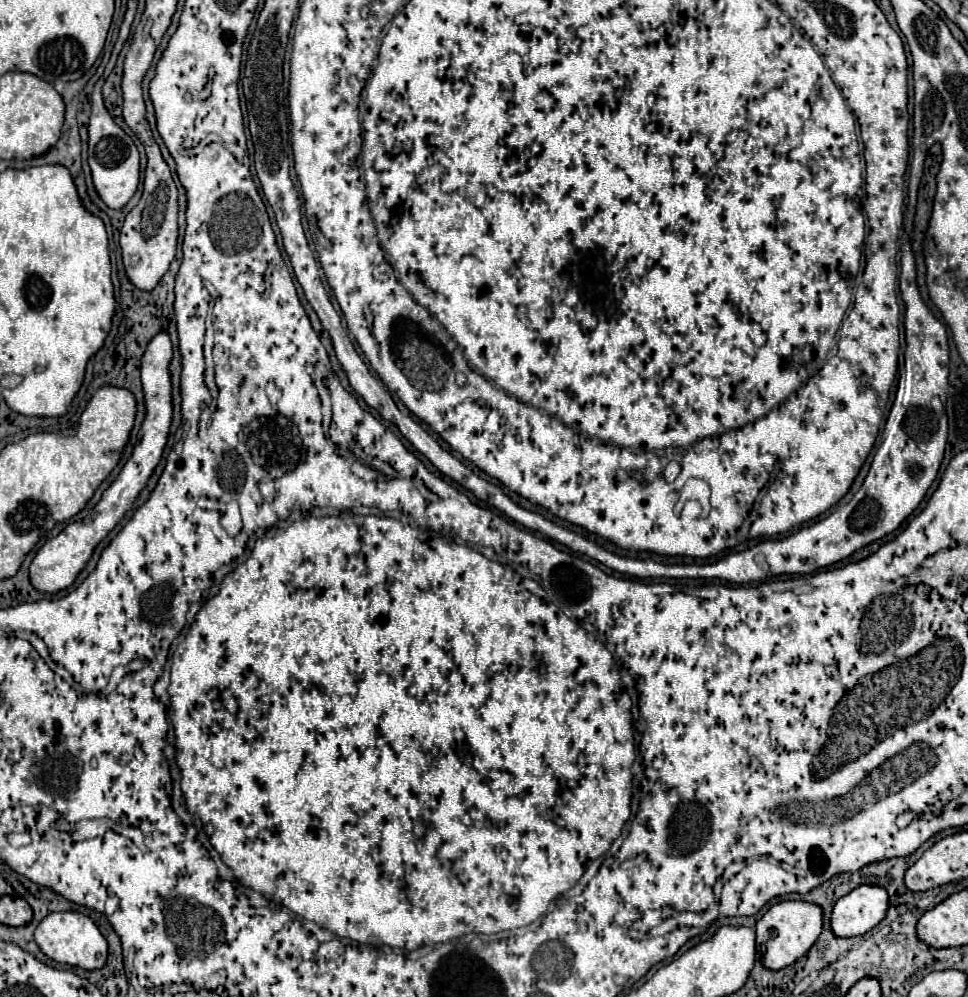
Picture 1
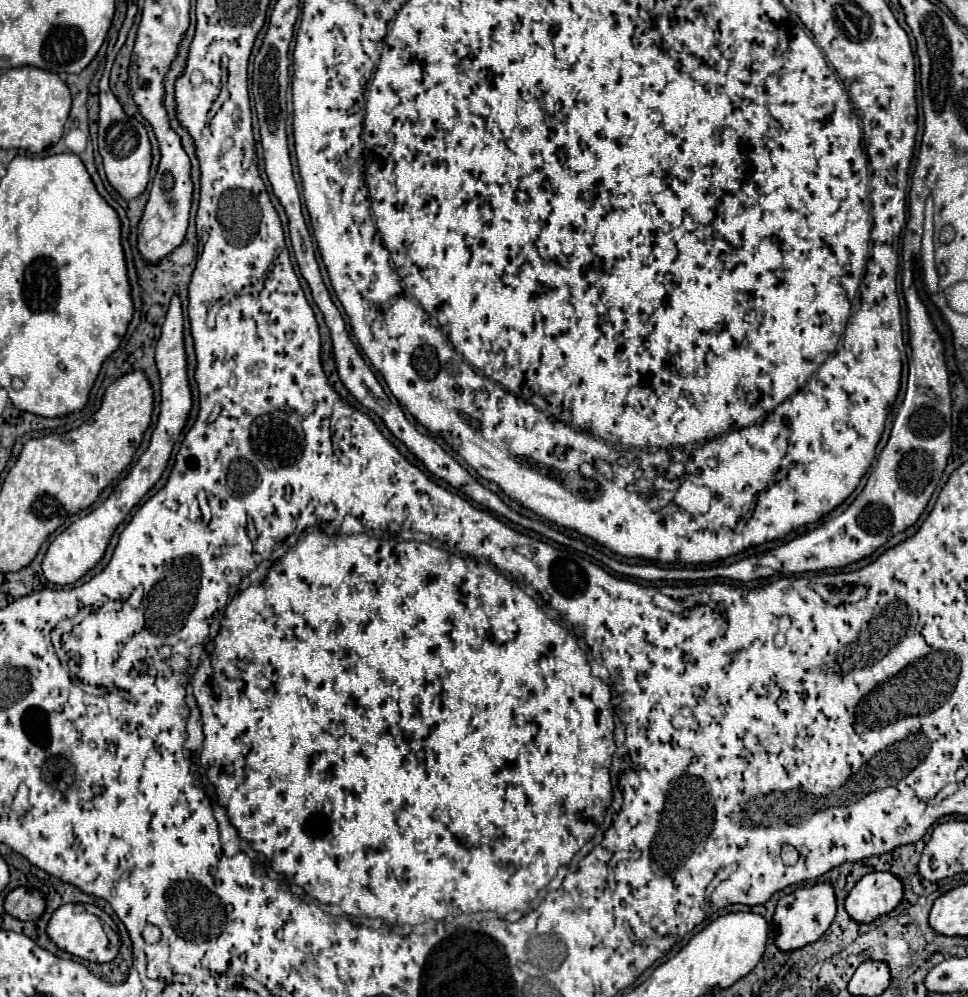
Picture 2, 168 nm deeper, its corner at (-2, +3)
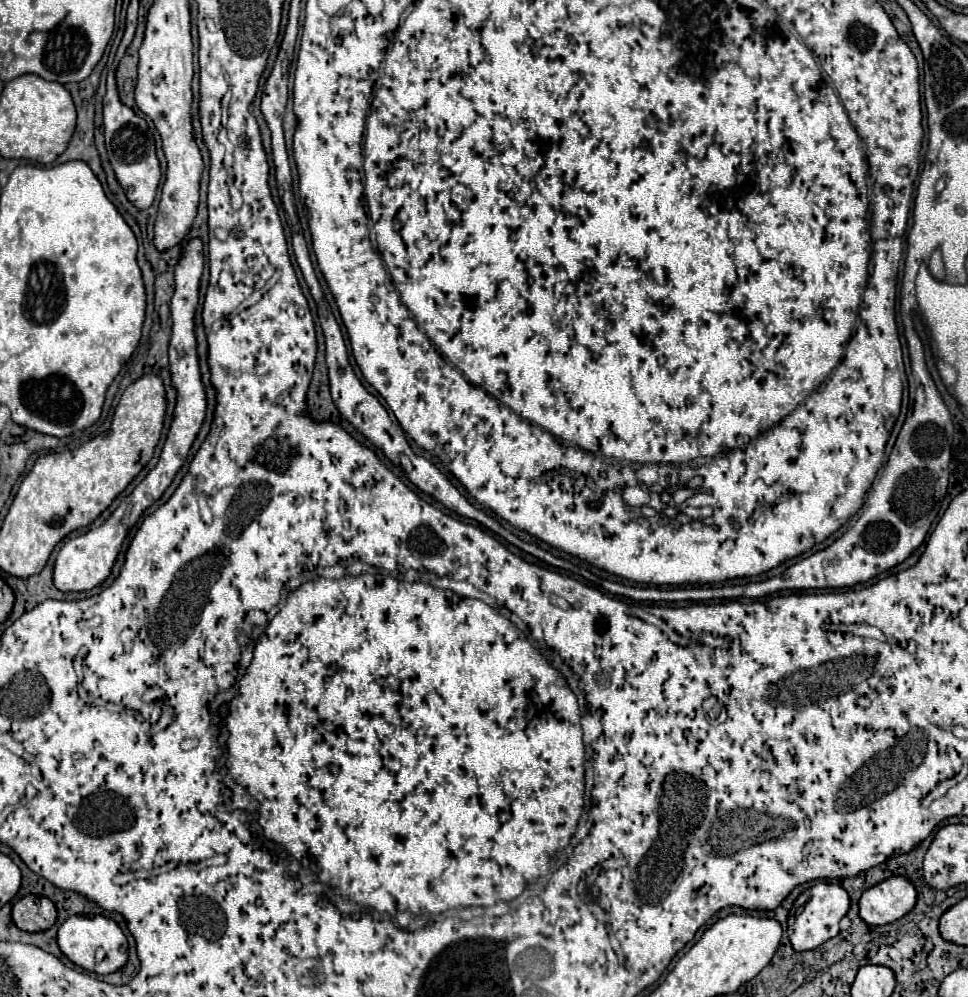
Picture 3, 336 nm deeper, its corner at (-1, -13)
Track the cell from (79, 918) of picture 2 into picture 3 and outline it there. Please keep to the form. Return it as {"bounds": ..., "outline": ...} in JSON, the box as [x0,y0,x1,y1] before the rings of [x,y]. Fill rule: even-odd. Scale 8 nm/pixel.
{"bounds":[58,916,128,974],"outline":[[[70,916],[58,928],[58,946],[76,966],[82,966],[82,968],[86,968],[90,972],[96,972],[96,974],[116,972],[128,960],[128,938],[124,936],[122,928],[112,918],[106,918],[106,916],[92,916],[92,918],[88,918],[88,916]],[[98,948],[106,950],[106,958],[102,962],[96,962],[96,958],[94,958]]]}

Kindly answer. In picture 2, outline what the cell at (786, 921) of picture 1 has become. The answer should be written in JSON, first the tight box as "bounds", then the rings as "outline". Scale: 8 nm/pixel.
{"bounds":[773,884,835,952],"outline":[[[813,884],[807,888],[797,888],[795,892],[783,896],[777,902],[775,914],[773,914],[773,926],[775,926],[775,946],[781,952],[793,952],[807,944],[817,942],[825,930],[831,926],[835,918],[835,894],[829,884]]]}

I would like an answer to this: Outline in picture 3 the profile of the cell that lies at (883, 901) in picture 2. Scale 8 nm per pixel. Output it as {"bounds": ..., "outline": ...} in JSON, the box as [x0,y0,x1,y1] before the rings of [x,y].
{"bounds":[860,876,918,926],"outline":[[[892,876],[866,890],[860,898],[860,918],[870,926],[890,924],[906,916],[916,904],[918,892],[904,876]]]}

